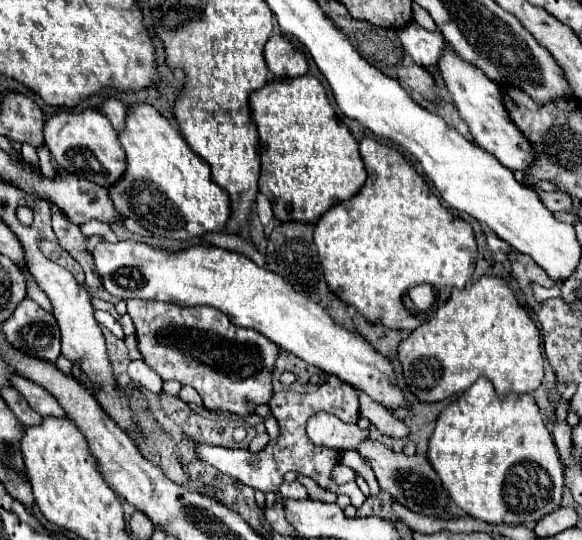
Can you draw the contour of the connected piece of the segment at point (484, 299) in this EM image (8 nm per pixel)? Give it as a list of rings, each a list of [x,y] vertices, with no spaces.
[[[483,275],[479,281],[465,289],[453,289],[451,299],[439,307],[429,321],[419,325],[405,341],[401,341],[399,361],[403,365],[403,375],[409,389],[421,401],[443,401],[455,393],[463,393],[473,385],[473,381],[477,381],[479,375],[489,377],[501,395],[509,391],[533,393],[543,381],[539,329],[529,317],[527,309],[517,301],[513,289],[495,275]]]

